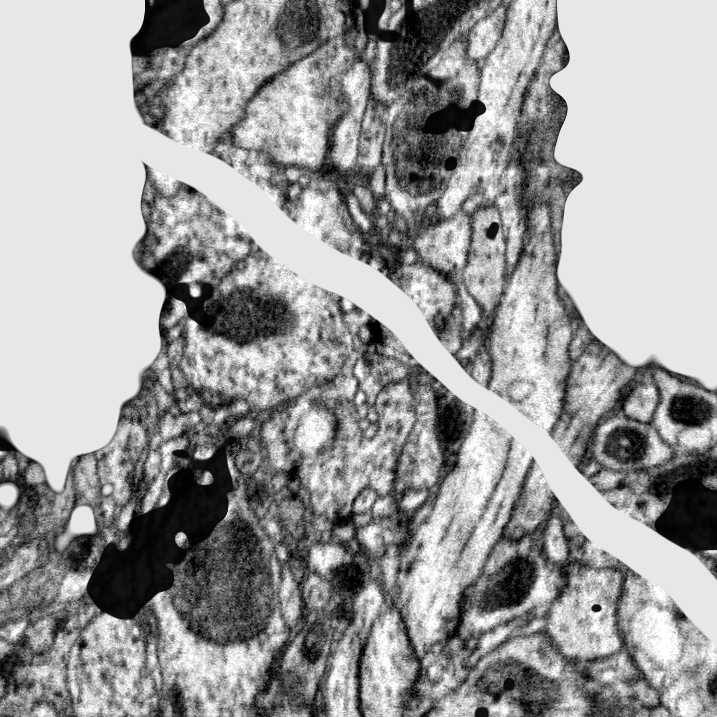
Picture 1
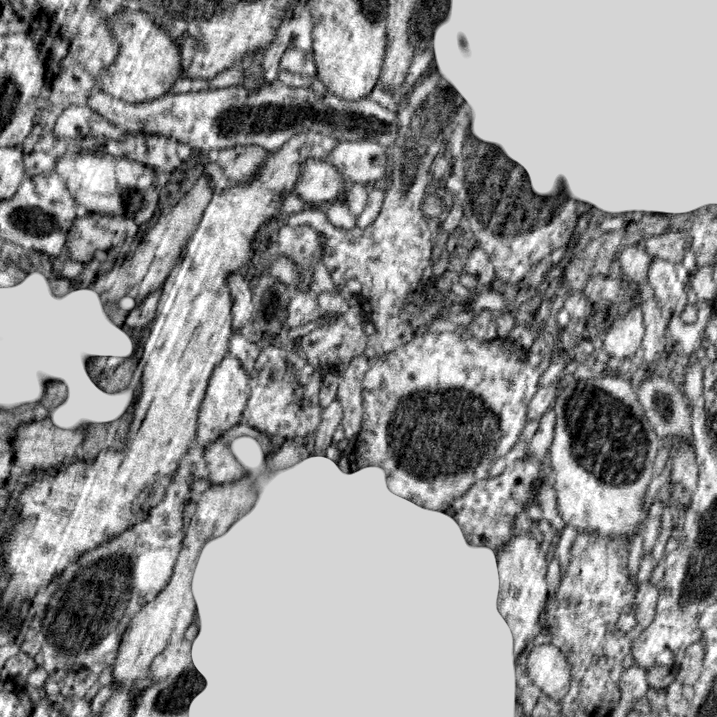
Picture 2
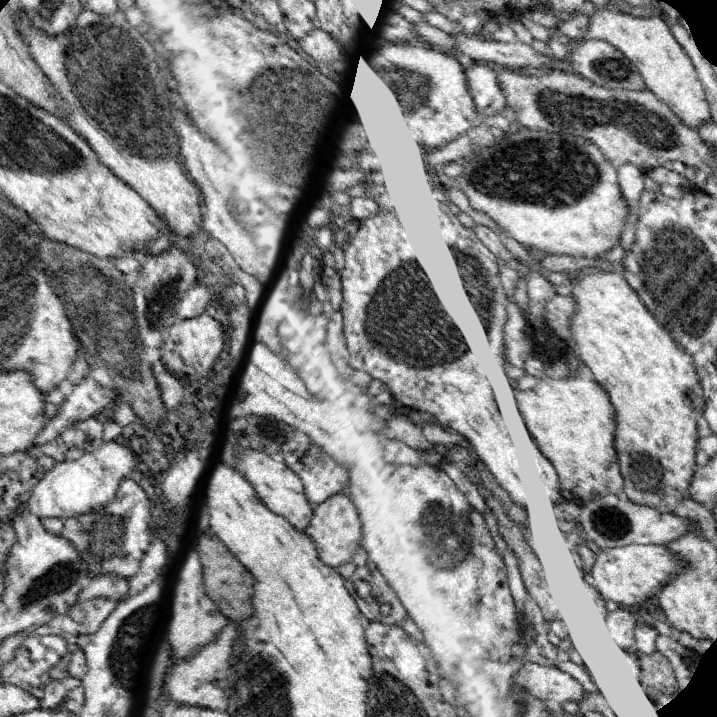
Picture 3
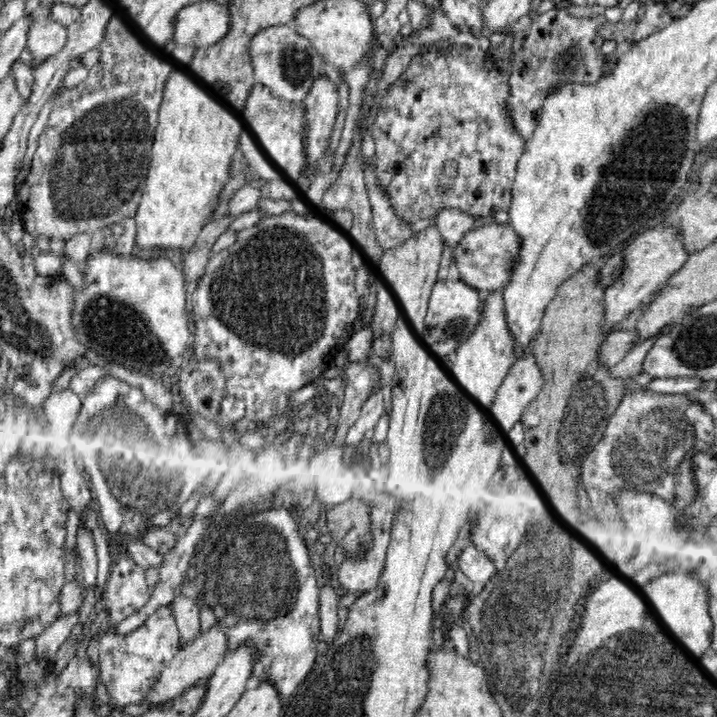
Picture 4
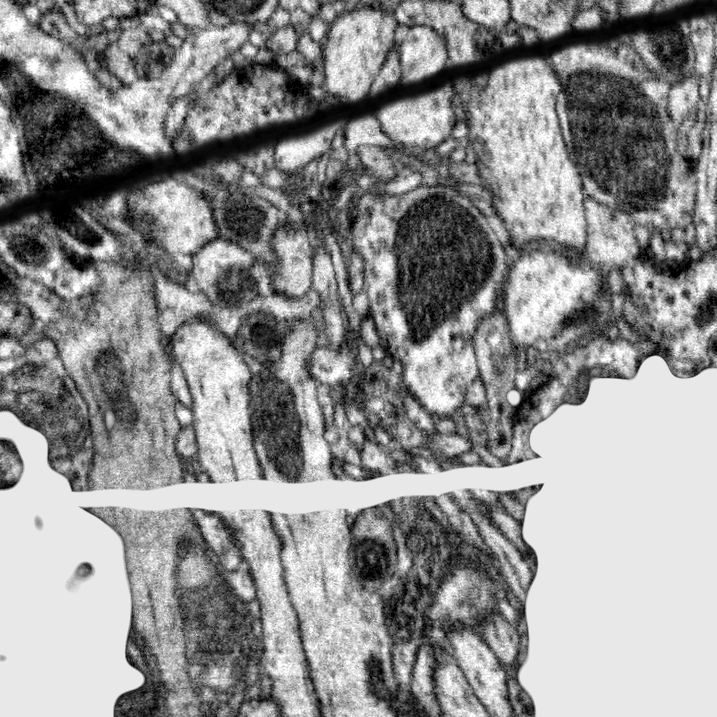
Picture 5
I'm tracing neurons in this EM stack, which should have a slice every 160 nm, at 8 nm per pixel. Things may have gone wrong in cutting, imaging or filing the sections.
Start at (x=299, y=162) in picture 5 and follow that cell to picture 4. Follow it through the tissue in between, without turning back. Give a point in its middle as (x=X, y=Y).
(x=281, y=59)

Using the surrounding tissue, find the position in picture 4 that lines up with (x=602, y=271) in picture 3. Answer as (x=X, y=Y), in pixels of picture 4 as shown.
(x=148, y=216)

